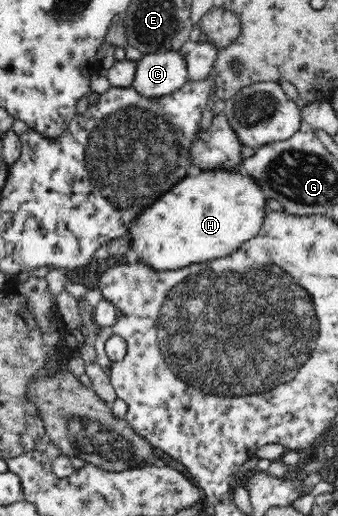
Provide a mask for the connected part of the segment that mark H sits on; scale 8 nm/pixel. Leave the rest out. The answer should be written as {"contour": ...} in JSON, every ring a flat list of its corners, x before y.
{"contour":[[217,168,203,170,196,177,187,175,172,191,168,191,160,201,156,201,133,221,134,225,129,229,132,245,130,256,141,259,158,271,172,271,176,267,186,267,188,263,212,261,220,255,230,255,232,251,238,251,242,243,255,238,268,211,268,197,264,195,258,182,247,173,244,175,237,170]]}

